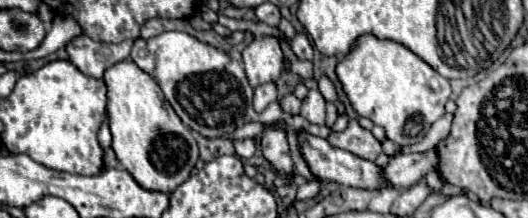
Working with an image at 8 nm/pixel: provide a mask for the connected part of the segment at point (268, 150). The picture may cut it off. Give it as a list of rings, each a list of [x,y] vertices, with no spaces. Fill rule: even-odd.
[[[282,123],[282,129],[278,129],[278,131],[274,131],[274,129],[264,131],[262,153],[280,173],[292,173],[294,171],[294,163],[292,163],[290,151],[288,151],[284,123]]]

